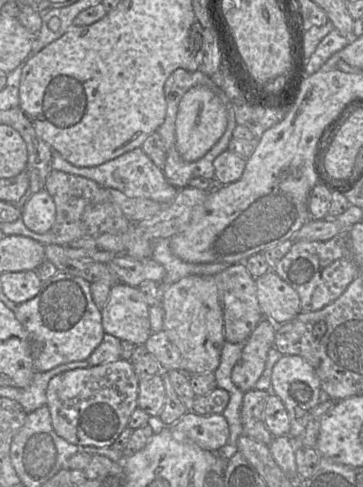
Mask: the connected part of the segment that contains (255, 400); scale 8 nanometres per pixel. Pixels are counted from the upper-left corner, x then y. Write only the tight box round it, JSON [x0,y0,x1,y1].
[240,389,274,446]

